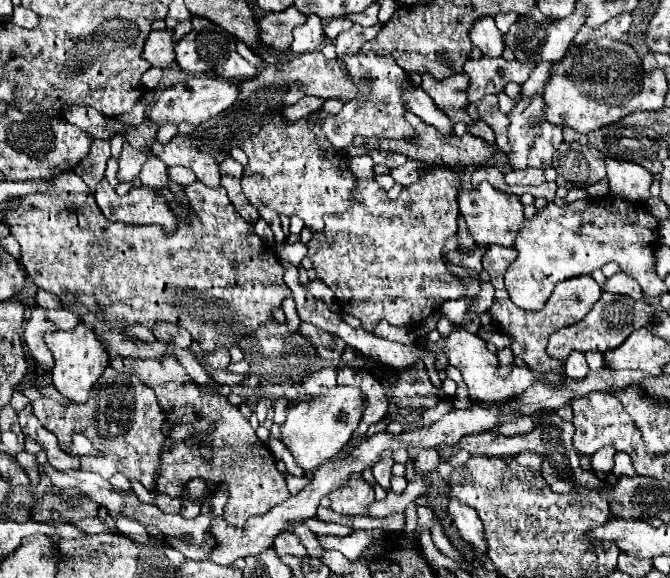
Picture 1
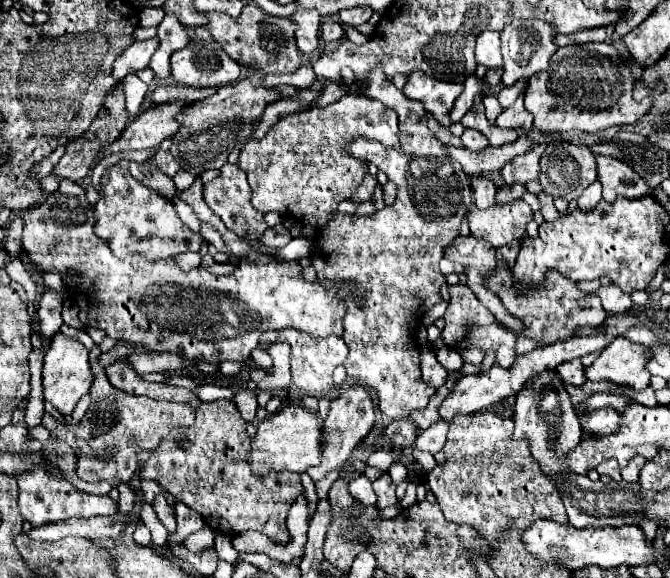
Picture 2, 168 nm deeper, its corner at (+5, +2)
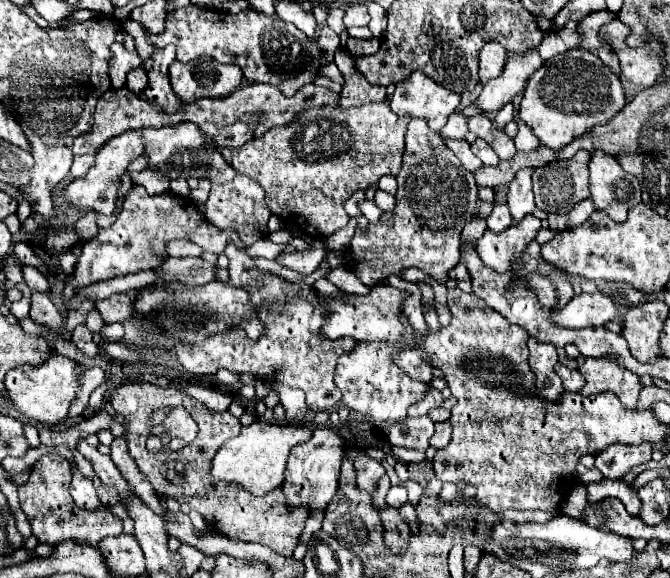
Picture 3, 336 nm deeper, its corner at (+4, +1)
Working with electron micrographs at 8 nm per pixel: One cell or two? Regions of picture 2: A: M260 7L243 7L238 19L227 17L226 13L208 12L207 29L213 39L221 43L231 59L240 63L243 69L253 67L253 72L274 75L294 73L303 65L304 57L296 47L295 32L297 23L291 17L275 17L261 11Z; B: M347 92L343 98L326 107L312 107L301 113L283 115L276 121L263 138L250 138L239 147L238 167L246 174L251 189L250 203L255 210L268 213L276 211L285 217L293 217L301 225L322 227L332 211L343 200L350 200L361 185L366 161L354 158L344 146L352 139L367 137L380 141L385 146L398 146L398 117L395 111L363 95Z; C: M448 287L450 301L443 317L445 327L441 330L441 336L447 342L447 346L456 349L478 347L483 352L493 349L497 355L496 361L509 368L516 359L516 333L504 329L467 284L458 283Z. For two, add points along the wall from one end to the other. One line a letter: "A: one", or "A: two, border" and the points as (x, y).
A: one
B: one
C: one

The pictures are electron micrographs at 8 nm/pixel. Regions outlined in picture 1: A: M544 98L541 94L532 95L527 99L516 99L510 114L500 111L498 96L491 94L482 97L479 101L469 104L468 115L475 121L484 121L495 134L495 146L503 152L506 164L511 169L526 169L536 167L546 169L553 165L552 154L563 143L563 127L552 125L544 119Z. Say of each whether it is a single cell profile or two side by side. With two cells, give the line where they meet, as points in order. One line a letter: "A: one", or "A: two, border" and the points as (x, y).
A: two, border (507, 114), (508, 125), (506, 135), (510, 151), (505, 156)

